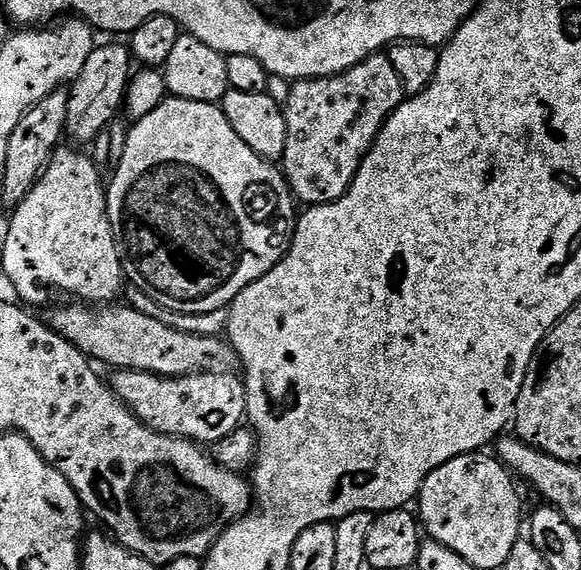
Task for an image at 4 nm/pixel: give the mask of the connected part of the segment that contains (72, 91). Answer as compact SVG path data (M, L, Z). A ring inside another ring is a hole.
M100 43L89 54L89 62L85 62L85 70L76 78L69 88L69 114L65 129L68 137L87 144L95 140L111 124L115 115L120 115L123 98L127 94L127 86L133 75L133 57L130 47L123 44Z

